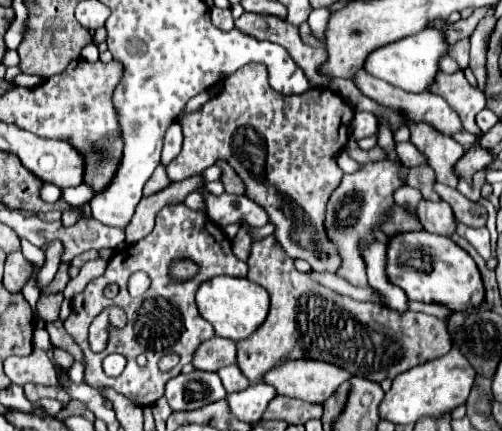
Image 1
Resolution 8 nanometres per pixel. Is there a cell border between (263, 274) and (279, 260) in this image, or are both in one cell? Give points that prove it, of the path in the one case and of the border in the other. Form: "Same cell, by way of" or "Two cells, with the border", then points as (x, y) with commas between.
Same cell, by way of (271, 269)

